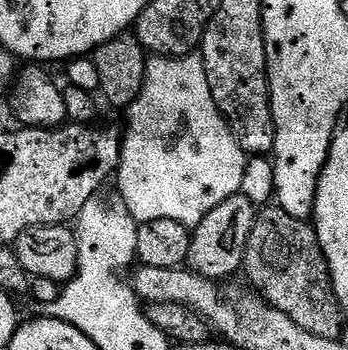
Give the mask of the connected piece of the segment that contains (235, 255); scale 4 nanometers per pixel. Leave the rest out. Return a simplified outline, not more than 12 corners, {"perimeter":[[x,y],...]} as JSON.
{"perimeter":[[239,192],[212,208],[186,257],[200,277],[242,270],[256,207]]}

